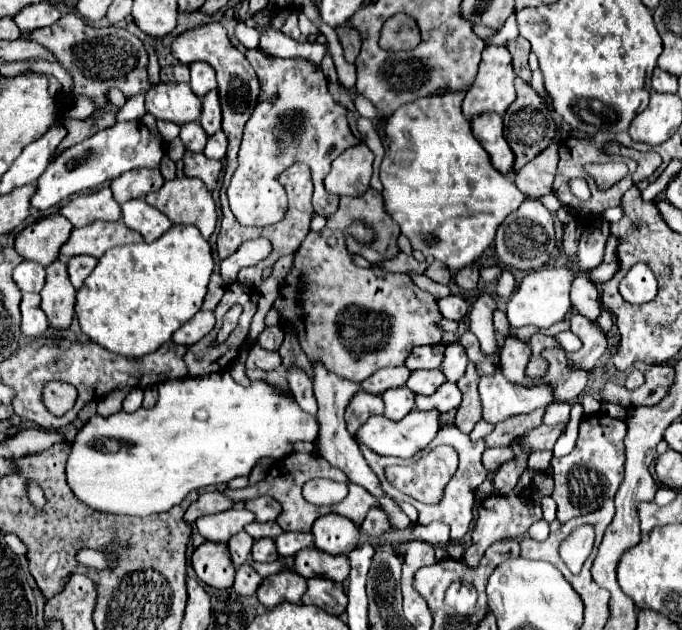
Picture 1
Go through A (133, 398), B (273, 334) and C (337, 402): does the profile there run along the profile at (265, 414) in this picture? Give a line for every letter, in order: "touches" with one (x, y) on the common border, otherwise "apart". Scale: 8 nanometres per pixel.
A: touches (131, 412)
B: apart
C: touches (318, 428)

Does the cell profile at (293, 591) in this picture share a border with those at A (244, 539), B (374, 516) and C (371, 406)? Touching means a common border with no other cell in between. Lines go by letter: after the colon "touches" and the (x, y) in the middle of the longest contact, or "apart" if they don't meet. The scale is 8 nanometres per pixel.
A: apart
B: apart
C: apart

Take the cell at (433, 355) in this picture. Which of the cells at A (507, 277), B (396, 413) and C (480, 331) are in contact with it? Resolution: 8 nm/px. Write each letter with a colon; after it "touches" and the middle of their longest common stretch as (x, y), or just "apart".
A: apart
B: apart
C: apart

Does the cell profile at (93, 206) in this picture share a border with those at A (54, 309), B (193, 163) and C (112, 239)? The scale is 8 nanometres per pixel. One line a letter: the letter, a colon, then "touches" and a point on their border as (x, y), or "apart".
A: apart
B: apart
C: touches (97, 220)

